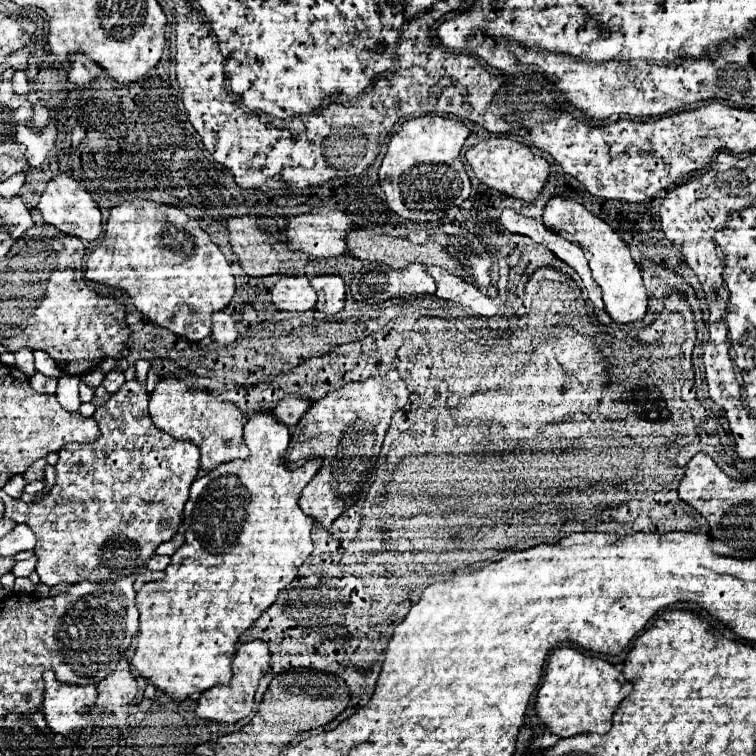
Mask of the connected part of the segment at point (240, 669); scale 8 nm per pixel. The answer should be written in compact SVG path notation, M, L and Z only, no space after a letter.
M252 640L246 644L240 644L232 662L232 684L230 686L214 686L210 690L206 690L196 706L196 714L198 718L206 720L206 722L222 722L222 724L236 724L238 720L250 716L250 712L254 710L254 694L258 688L260 678L268 672L270 666L270 652L268 652L268 644L262 640Z

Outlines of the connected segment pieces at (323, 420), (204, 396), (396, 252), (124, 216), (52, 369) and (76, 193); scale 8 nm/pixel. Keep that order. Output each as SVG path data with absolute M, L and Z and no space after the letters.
M388 372L386 376L350 382L310 406L310 410L298 422L298 428L294 428L294 452L288 452L286 456L286 462L294 466L302 466L312 458L328 460L322 464L298 500L298 506L306 516L314 518L318 524L322 524L322 528L330 528L330 524L342 516L348 506L356 504L362 494L362 468L375 464L392 416L404 408L406 402L408 390L404 380L398 376L398 372Z
M162 378L150 396L150 418L154 426L176 440L194 442L200 448L200 468L210 472L224 462L244 460L248 448L242 440L242 412L232 404L218 400L218 396L202 390L188 390L184 382L176 378Z
M350 230L348 232L348 252L354 256L354 258L360 258L360 260L370 260L370 262L384 262L388 264L390 268L394 270L402 270L410 264L424 264L424 266L440 266L440 268L446 268L450 270L454 276L462 278L464 282L472 282L472 274L468 272L468 268L452 258L448 254L448 250L440 244L412 244L410 240L406 238L392 238L392 236L380 236L376 234L374 230Z
M128 200L110 210L102 242L88 254L84 278L126 292L146 322L166 328L188 342L200 342L210 336L212 314L224 310L236 290L234 276L224 254L200 228L198 220L192 220L180 208L148 200Z
M40 350L34 351L34 366L36 371L40 371L45 376L59 378L62 375L62 370L52 358L45 352Z
M60 174L52 182L48 182L44 194L40 196L38 208L40 208L42 216L44 216L44 222L56 226L66 236L76 236L76 238L82 238L82 240L92 242L92 240L96 240L102 234L102 214L100 214L98 204L68 174Z

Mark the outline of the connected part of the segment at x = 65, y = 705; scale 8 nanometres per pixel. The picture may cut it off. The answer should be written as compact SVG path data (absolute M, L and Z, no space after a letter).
M46 672L44 682L46 690L42 712L48 722L48 728L54 734L72 738L72 734L80 732L80 728L86 726L86 714L94 706L82 704L96 704L96 686L78 688L76 684L58 684L58 680L54 680L54 672Z

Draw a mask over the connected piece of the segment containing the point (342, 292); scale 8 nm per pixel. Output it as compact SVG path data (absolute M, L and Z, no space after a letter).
M314 276L310 278L310 286L316 290L316 310L334 316L344 308L346 302L346 286L342 276Z

